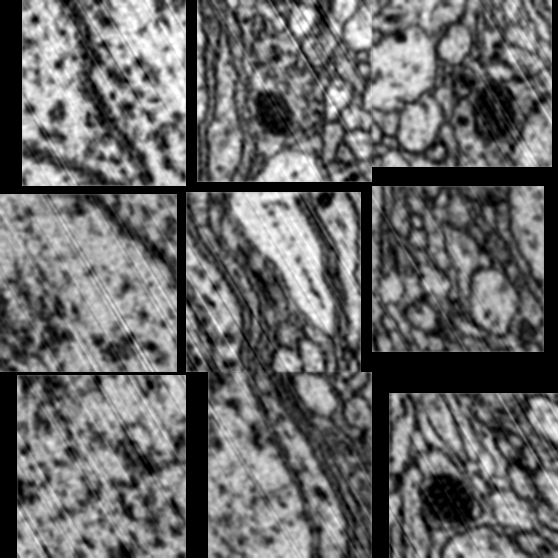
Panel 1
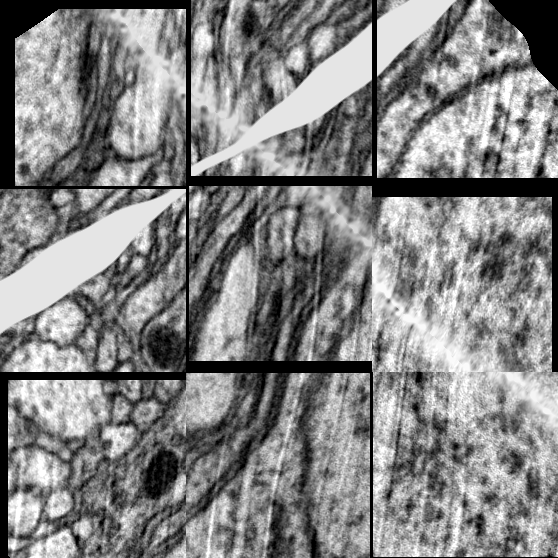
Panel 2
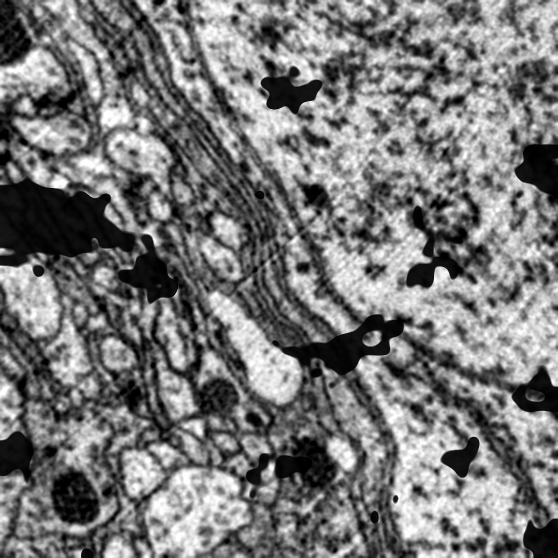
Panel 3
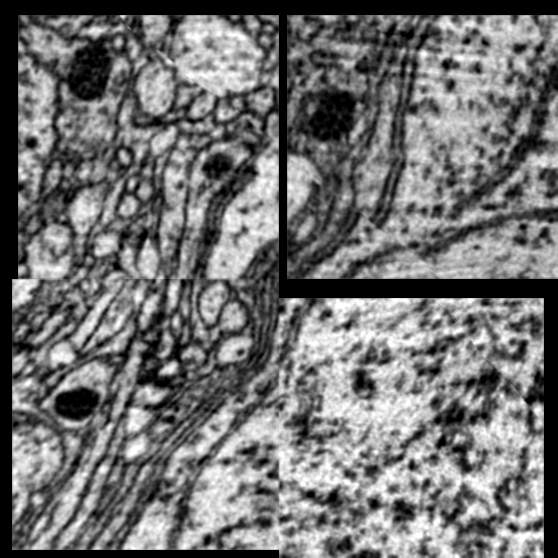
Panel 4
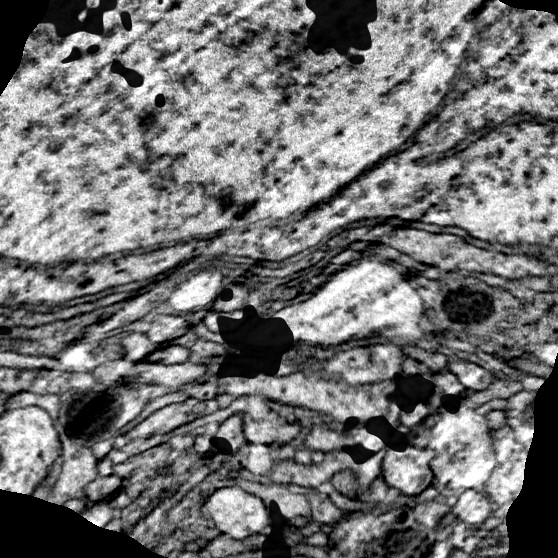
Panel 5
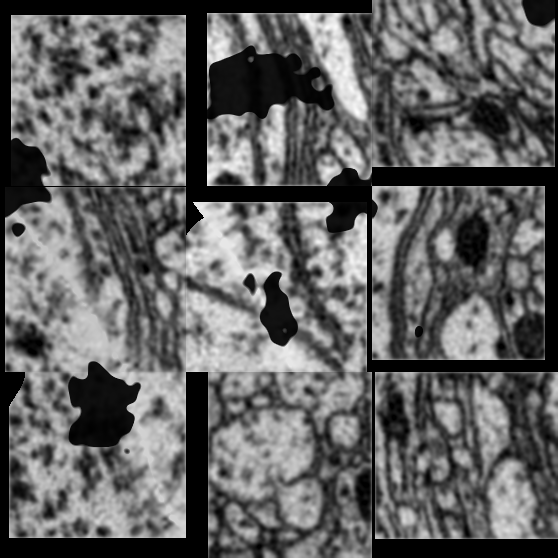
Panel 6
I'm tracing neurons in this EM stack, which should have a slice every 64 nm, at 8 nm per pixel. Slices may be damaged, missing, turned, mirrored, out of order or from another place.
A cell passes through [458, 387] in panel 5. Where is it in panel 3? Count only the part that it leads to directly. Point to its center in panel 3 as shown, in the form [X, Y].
[238, 462]

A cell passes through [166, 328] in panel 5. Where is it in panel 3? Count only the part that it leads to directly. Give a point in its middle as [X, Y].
[183, 194]

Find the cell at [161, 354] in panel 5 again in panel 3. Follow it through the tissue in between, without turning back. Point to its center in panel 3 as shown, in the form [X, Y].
[162, 210]

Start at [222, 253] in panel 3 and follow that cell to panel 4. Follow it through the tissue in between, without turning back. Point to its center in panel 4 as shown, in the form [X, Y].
[211, 301]

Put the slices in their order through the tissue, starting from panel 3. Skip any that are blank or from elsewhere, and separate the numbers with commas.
3, 6, 2, 4, 1, 5

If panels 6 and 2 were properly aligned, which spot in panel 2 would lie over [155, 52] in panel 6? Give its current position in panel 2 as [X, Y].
[460, 305]

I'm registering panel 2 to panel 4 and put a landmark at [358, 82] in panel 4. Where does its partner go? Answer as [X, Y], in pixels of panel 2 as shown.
[148, 509]

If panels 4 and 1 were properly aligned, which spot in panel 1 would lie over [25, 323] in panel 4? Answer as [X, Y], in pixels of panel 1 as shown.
[524, 440]

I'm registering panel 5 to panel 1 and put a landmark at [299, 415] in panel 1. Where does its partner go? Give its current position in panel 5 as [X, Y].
[178, 274]

